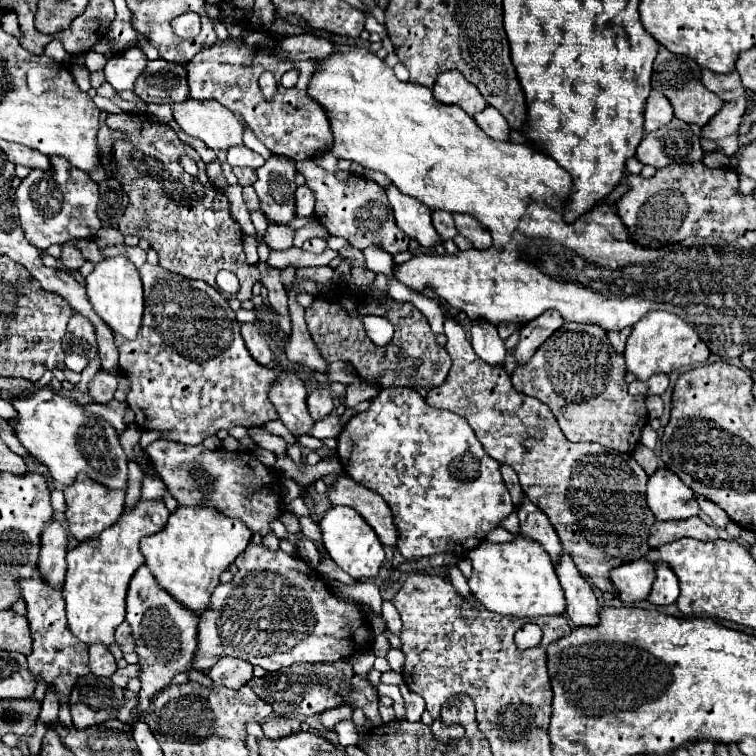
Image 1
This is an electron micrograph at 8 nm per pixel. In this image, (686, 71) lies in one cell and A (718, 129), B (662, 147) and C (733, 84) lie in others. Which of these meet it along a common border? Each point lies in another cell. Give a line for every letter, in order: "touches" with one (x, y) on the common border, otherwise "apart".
A: touches (713, 116)
B: touches (682, 120)
C: touches (709, 89)

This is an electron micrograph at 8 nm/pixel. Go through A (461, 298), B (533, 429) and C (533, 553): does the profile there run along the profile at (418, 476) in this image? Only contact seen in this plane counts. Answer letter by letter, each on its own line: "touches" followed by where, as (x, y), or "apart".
A: apart
B: touches (469, 425)
C: touches (474, 547)

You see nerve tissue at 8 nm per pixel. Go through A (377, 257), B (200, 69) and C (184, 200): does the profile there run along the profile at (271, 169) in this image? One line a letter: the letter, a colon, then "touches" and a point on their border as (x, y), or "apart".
A: apart
B: touches (286, 156)
C: apart

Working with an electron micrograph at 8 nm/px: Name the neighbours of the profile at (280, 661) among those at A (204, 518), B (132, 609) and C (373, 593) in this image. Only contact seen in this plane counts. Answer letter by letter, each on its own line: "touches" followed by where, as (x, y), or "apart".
A: touches (210, 598)
B: touches (196, 642)
C: touches (333, 590)

